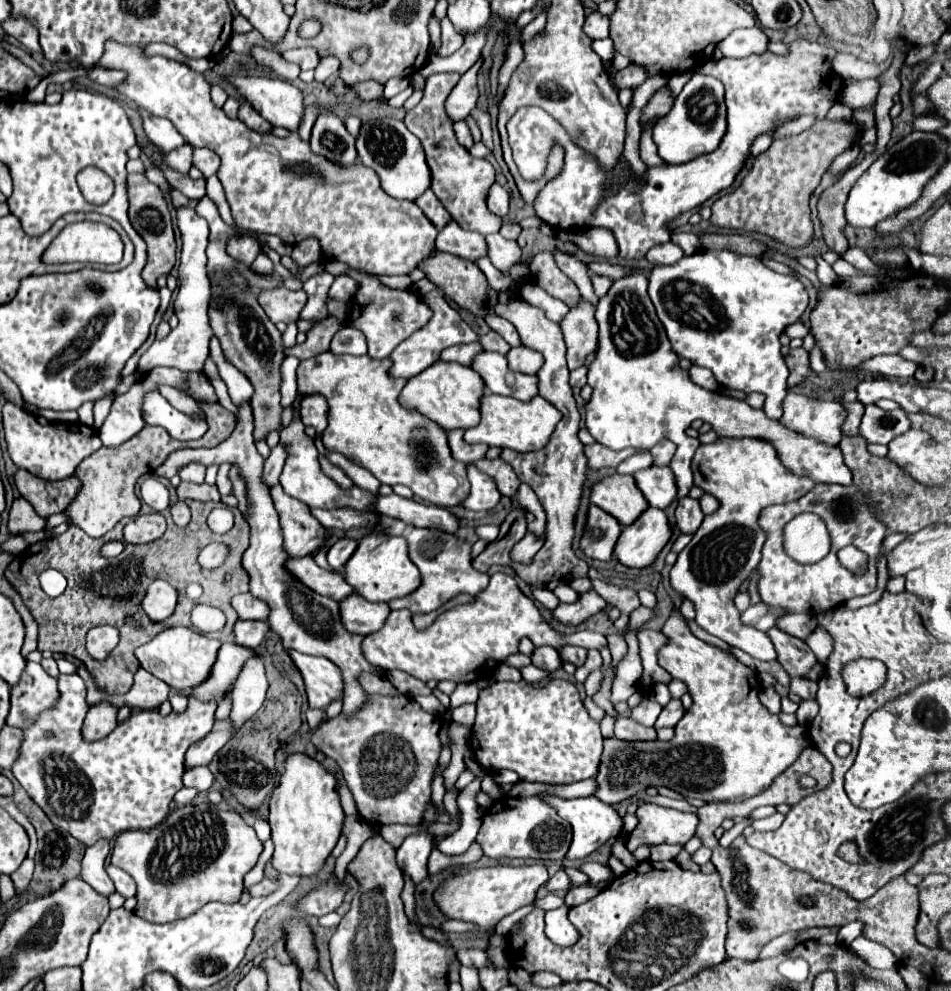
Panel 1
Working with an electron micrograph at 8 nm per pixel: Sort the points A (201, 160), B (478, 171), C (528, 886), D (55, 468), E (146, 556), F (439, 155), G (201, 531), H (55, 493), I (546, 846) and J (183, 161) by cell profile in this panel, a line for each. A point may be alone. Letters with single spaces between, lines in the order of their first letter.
A
B F
C
D
E G
H
I
J

